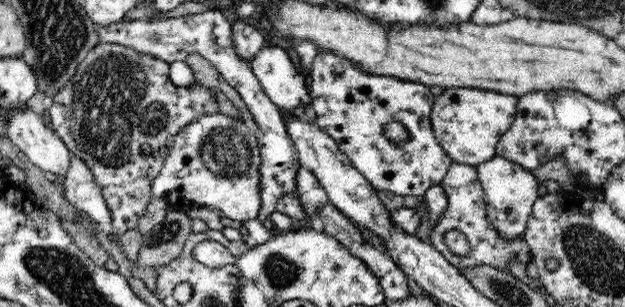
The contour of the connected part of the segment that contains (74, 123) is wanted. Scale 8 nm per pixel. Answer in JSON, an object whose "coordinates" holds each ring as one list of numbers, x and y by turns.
{"coordinates":[[100,42,86,55,86,59,78,64,75,74,67,81,65,86,48,102,46,108,46,118,51,129,58,134,58,137,67,145,67,148,76,156,78,156,91,169,94,179,101,189,103,199,106,202,107,209,111,213,109,235,115,237,115,241,128,232,135,229,138,225,138,219,142,217,148,203,153,198,152,185,158,174,160,173,172,144,174,136,178,132,190,125,194,118,202,117,206,114,220,113,218,104,216,103,216,94,213,90,200,85,200,87,176,87,172,83,169,74,169,63,154,58,153,56,143,55,134,51,134,49,123,47,122,45]]}

